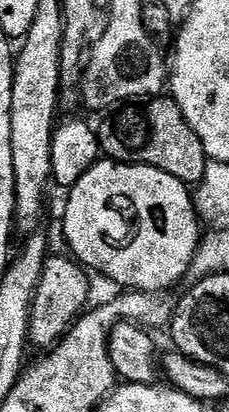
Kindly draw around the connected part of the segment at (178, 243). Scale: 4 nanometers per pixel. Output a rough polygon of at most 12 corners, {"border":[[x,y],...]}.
{"border":[[101,158],[66,193],[63,236],[120,289],[191,269],[193,192]]}

